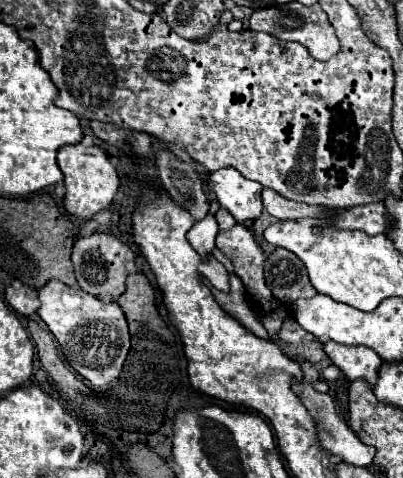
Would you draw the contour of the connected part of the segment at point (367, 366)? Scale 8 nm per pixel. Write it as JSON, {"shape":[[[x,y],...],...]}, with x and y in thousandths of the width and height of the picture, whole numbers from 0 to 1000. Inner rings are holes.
{"shape":[[[811,713],[801,730],[861,793],[906,793],[921,814],[931,814],[940,772],[950,764],[935,738],[921,738],[921,730],[901,730],[891,722],[831,722],[831,713]]]}

